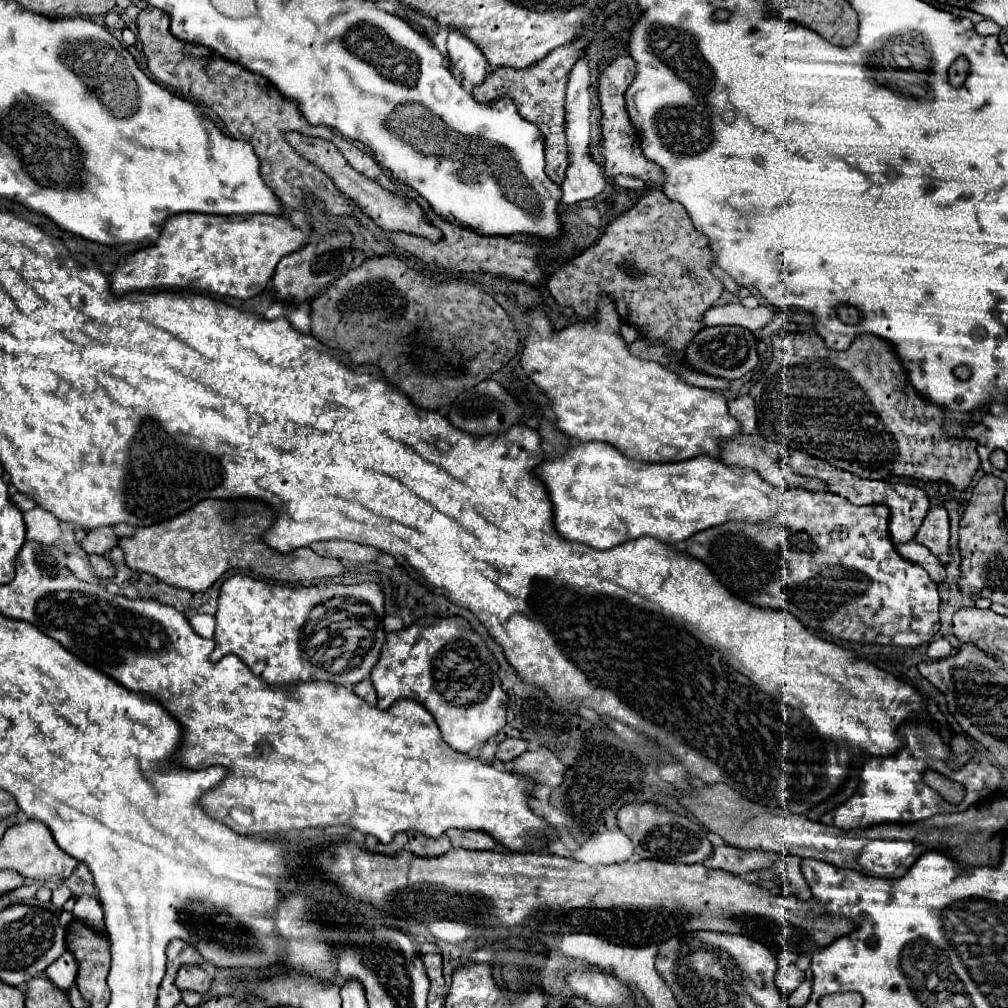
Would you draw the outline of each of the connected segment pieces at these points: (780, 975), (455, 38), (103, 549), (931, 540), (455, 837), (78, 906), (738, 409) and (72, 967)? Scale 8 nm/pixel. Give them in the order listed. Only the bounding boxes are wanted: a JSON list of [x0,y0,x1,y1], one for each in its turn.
[[777,965,805,993],[447,29,487,87],[81,527,117,555],[915,507,949,563],[447,829,497,849],[73,895,107,931],[729,395,757,433],[43,951,77,991]]

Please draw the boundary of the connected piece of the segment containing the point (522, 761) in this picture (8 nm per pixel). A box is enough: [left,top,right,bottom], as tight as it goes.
[513,747,563,787]

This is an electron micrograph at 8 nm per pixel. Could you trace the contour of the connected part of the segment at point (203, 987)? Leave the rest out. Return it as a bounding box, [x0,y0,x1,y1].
[175,965,211,993]

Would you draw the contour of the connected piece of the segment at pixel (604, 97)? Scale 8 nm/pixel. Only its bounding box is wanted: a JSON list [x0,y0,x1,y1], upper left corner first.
[598,55,663,185]

